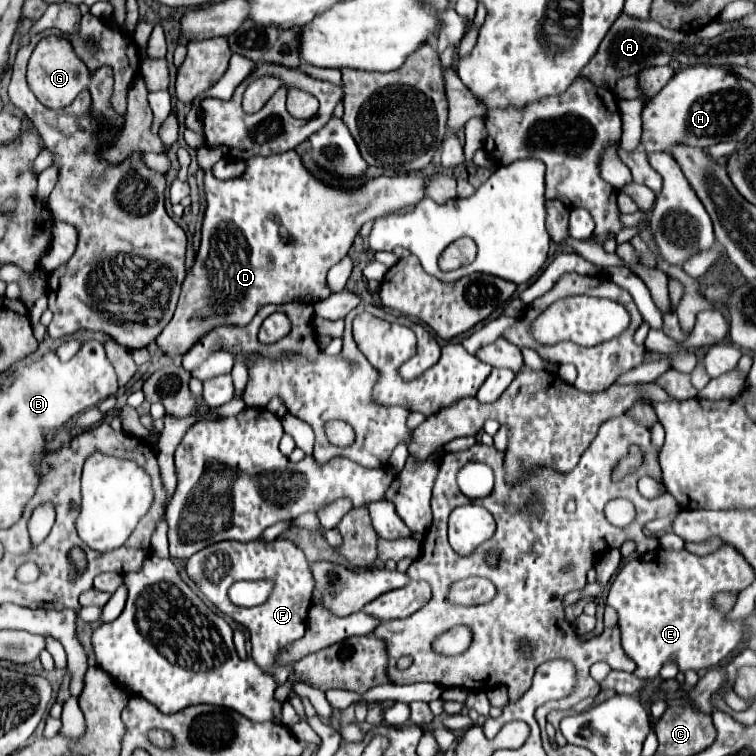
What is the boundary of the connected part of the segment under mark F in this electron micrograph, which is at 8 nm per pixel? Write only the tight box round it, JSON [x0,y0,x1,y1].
[187,539,315,679]

